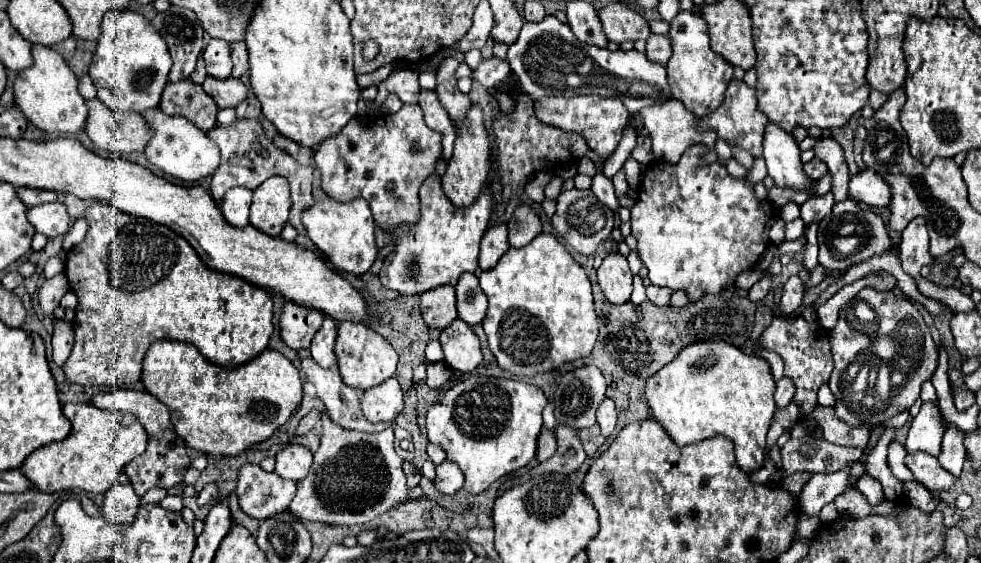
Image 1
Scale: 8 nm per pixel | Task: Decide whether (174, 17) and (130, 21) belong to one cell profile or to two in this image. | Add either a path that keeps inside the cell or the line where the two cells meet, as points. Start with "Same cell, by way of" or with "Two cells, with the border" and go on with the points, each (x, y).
Two cells, with the border (151, 21), (156, 33), (159, 33), (160, 37), (167, 43), (169, 54), (173, 61), (168, 75), (168, 82)

